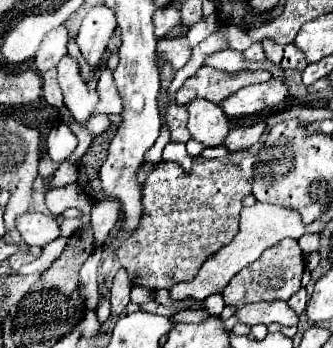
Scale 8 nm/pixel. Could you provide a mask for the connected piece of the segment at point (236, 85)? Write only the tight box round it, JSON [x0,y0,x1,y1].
[174,66,272,106]

